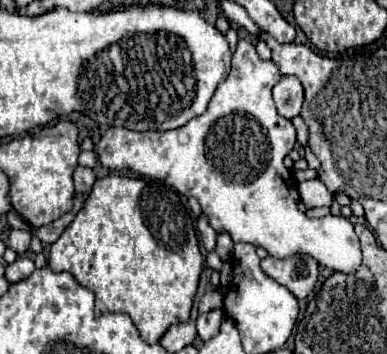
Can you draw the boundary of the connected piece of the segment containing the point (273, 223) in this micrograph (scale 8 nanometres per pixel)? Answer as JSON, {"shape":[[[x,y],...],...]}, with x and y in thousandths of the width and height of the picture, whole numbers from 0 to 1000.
{"shape":[[[618,113],[602,158],[602,192],[587,226],[566,237],[530,322],[488,339],[468,362],[432,373],[349,373],[333,362],[282,362],[251,407],[251,441],[271,475],[328,475],[359,497],[406,503],[447,525],[483,559],[504,554],[545,638],[561,655],[592,655],[602,684],[643,684],[674,695],[711,729],[752,729],[762,718],[788,718],[860,768],[907,774],[933,751],[933,701],[928,672],[912,655],[912,633],[891,610],[860,605],[832,616],[793,616],[767,588],[767,520],[757,492],[731,469],[731,446],[762,412],[762,362],[752,339],[716,322],[700,277],[700,249],[711,243],[721,215],[726,203],[711,175],[674,169],[643,113]]]}

